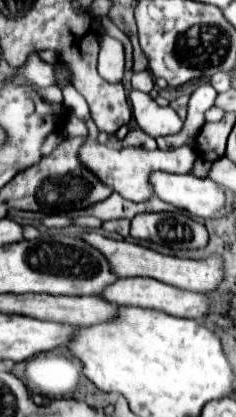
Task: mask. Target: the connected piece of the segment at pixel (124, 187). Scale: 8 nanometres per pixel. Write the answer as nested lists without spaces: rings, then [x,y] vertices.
[[[86,140],[78,152],[78,160],[82,162],[82,166],[86,166],[88,172],[94,172],[94,176],[98,176],[98,180],[102,180],[102,184],[106,184],[108,188],[118,192],[122,198],[132,200],[132,202],[142,202],[146,198],[154,196],[150,180],[148,180],[150,172],[164,170],[164,172],[172,172],[172,174],[186,174],[192,170],[196,152],[190,146],[182,146],[176,150],[144,150],[144,148],[116,150],[112,146]]]

